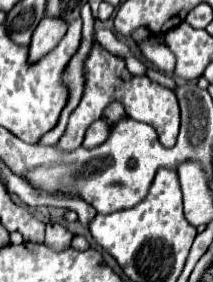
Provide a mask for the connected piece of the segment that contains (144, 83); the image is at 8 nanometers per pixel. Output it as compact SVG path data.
M99 41L93 43L93 49L85 61L85 93L77 105L77 109L71 113L69 117L69 125L61 137L61 141L57 141L57 149L61 151L73 151L81 145L83 135L87 131L87 127L97 121L105 107L109 107L113 101L119 101L125 107L127 117L135 119L135 121L143 121L153 125L153 129L159 135L159 141L163 147L173 147L177 141L177 133L180 129L180 108L174 91L161 87L157 83L153 83L149 77L135 77L127 71L125 65L125 57L115 55L111 51L107 51L105 47L99 45Z

